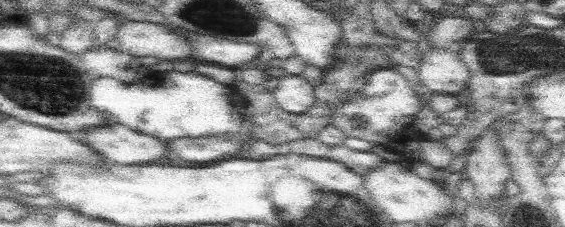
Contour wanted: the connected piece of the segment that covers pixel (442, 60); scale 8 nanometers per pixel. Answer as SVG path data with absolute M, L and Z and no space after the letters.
M459 45L447 49L429 49L422 55L418 83L425 84L431 93L448 93L467 100L469 94L469 66L463 62Z

